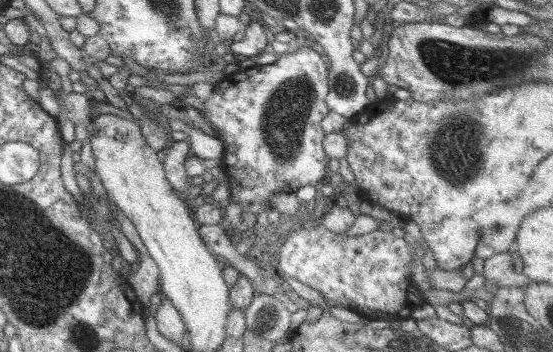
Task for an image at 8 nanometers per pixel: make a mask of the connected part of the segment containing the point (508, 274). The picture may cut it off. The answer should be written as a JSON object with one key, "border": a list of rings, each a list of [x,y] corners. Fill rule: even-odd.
{"border":[[[497,253],[483,261],[481,273],[484,281],[491,283],[496,289],[507,289],[507,287],[525,287],[527,279],[522,273],[516,273],[513,269],[513,258],[511,253]]]}

